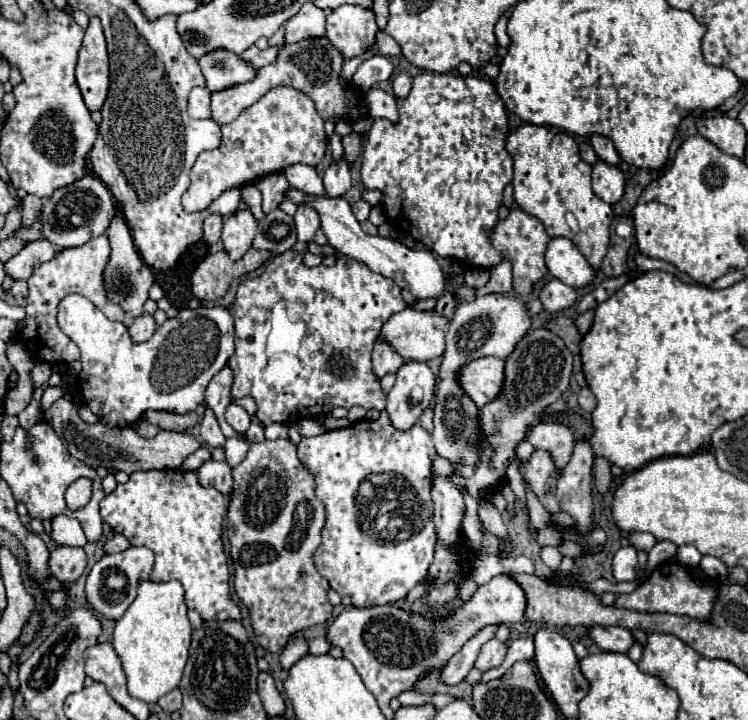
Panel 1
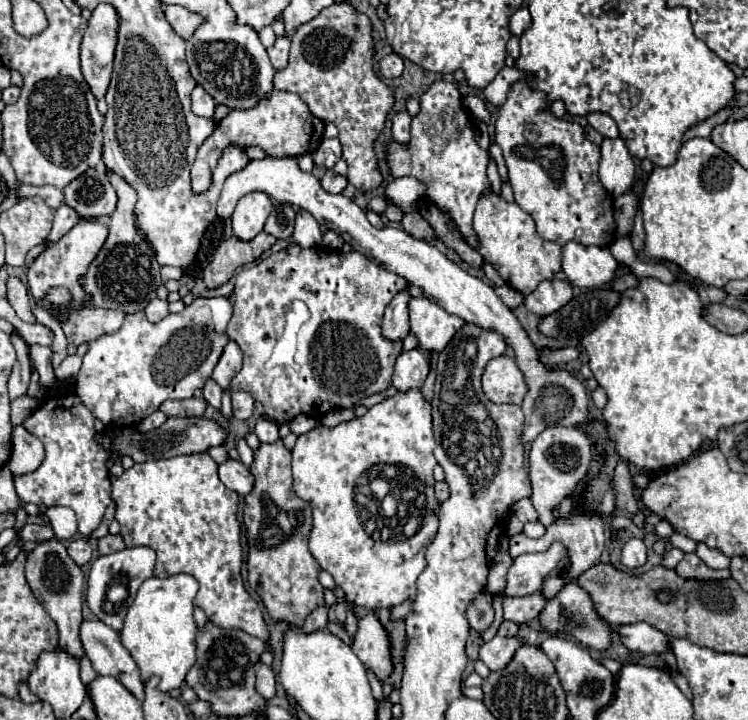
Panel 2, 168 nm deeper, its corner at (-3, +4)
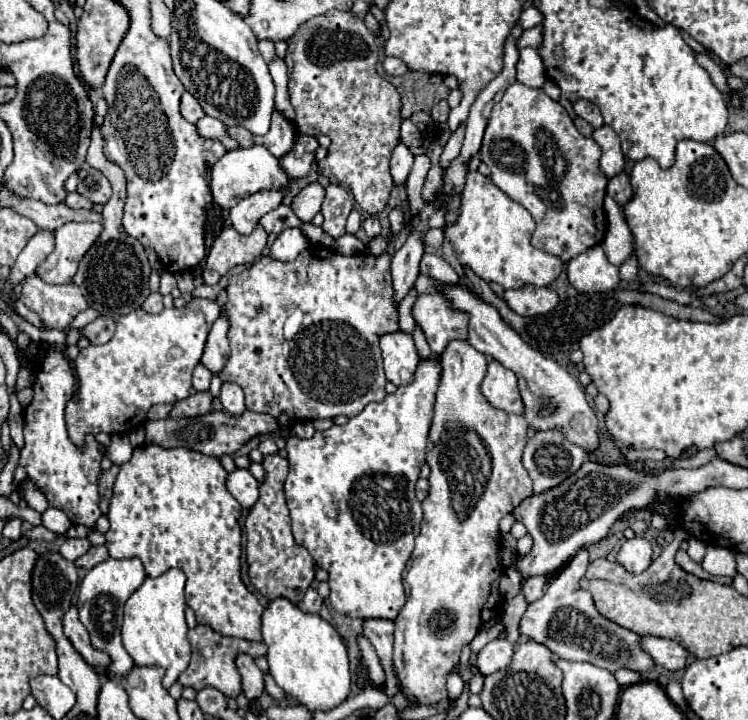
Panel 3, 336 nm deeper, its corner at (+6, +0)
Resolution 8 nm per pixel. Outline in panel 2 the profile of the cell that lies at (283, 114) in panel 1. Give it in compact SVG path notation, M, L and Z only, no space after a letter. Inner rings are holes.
M272 89L270 97L258 101L252 109L232 109L228 117L224 117L214 133L202 143L198 149L198 157L192 165L192 191L194 193L206 193L212 185L212 173L218 165L222 153L226 147L260 147L272 157L298 157L304 153L314 153L322 141L324 135L324 121L314 117L308 109L308 105L296 95L288 91Z

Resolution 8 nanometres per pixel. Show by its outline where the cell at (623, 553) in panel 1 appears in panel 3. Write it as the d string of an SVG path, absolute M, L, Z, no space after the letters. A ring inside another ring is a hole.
M633 537L631 541L625 541L617 561L631 573L643 573L653 563L653 547L651 541L643 537Z

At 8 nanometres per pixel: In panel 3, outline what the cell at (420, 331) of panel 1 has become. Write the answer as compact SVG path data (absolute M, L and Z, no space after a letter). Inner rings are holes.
M423 293L413 307L415 323L423 327L427 343L435 355L441 355L449 341L469 337L469 315L451 307L443 293Z

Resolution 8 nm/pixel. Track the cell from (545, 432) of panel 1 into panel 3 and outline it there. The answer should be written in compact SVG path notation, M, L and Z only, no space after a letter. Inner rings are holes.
M537 431L525 445L525 455L523 455L523 465L529 471L529 477L533 479L533 493L547 491L549 487L555 487L557 483L565 481L569 475L573 475L587 459L587 453L569 443L561 431Z

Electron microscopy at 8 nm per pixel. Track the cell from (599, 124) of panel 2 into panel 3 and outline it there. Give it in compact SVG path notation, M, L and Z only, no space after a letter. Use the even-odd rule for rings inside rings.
M577 99L577 101L573 103L573 109L575 109L575 113L577 113L579 117L583 117L585 121L589 121L595 129L603 125L601 111L599 111L599 107L597 107L595 103L591 103L591 101L587 101L587 99Z

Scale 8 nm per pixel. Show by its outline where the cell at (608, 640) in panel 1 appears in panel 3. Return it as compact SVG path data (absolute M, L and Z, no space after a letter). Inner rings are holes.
M643 637L641 645L645 647L645 651L649 651L653 655L653 659L657 661L657 665L663 665L669 671L685 669L687 661L691 657L685 647L681 647L677 641L671 641L671 639Z

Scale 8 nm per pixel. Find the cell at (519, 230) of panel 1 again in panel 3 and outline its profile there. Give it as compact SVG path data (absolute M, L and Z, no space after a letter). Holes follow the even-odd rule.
M469 171L465 191L461 193L461 211L453 225L445 225L455 257L461 265L473 269L487 283L495 281L505 289L521 289L523 285L547 287L563 271L561 259L539 251L531 245L535 221L531 213L509 195L505 195L489 177Z

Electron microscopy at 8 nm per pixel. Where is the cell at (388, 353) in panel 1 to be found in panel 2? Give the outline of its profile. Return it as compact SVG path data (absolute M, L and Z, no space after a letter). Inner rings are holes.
M400 291L392 303L386 307L384 313L384 321L382 321L382 335L388 341L402 341L408 333L408 319L406 319L406 303L410 301L410 293L408 291Z

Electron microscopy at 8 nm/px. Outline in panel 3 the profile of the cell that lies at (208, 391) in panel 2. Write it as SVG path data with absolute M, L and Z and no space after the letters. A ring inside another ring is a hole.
M199 363L199 365L195 367L195 371L193 371L193 387L195 387L197 391L207 391L211 377L213 377L213 373L211 373L203 363Z

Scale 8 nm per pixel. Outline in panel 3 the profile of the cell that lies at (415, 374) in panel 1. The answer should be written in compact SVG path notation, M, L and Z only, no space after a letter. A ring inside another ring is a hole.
M403 331L385 333L379 339L383 353L383 369L391 383L405 385L413 381L413 371L417 369L419 355L413 343L413 337Z

